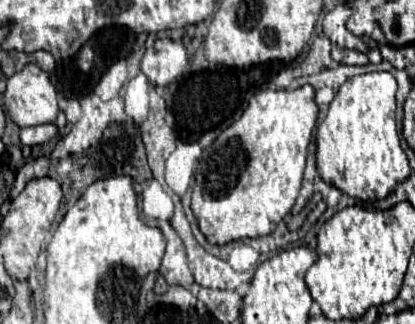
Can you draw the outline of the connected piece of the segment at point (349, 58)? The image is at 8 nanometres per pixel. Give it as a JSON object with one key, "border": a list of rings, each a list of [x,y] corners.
{"border":[[[345,50],[345,56],[343,56],[341,64],[347,64],[347,66],[363,66],[363,64],[369,64],[369,60],[367,60],[367,56],[363,52]]]}

